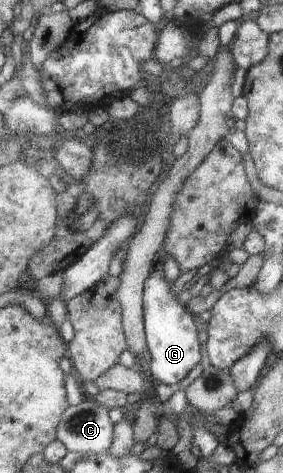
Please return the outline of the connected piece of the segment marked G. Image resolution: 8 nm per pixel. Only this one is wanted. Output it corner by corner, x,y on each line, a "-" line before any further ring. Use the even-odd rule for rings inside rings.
161,257
154,263
143,286
143,319
146,335
146,349
151,354
149,363
155,383
165,383
172,387
187,377
187,373
201,361
203,350
197,340
197,328
193,324
193,314
179,302
173,292
174,282
165,280

